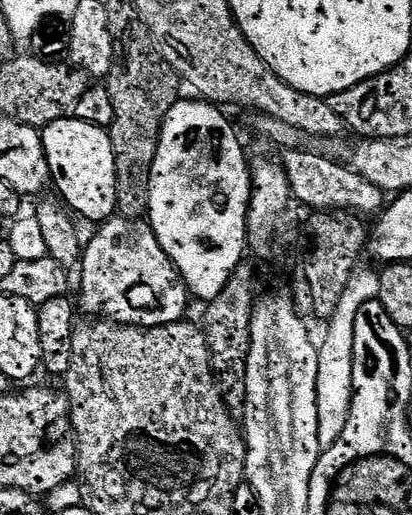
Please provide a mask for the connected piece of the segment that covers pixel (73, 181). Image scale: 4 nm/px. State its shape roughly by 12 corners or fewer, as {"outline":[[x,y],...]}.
{"outline":[[74,119],[41,129],[52,184],[79,217],[118,206],[107,129]]}

